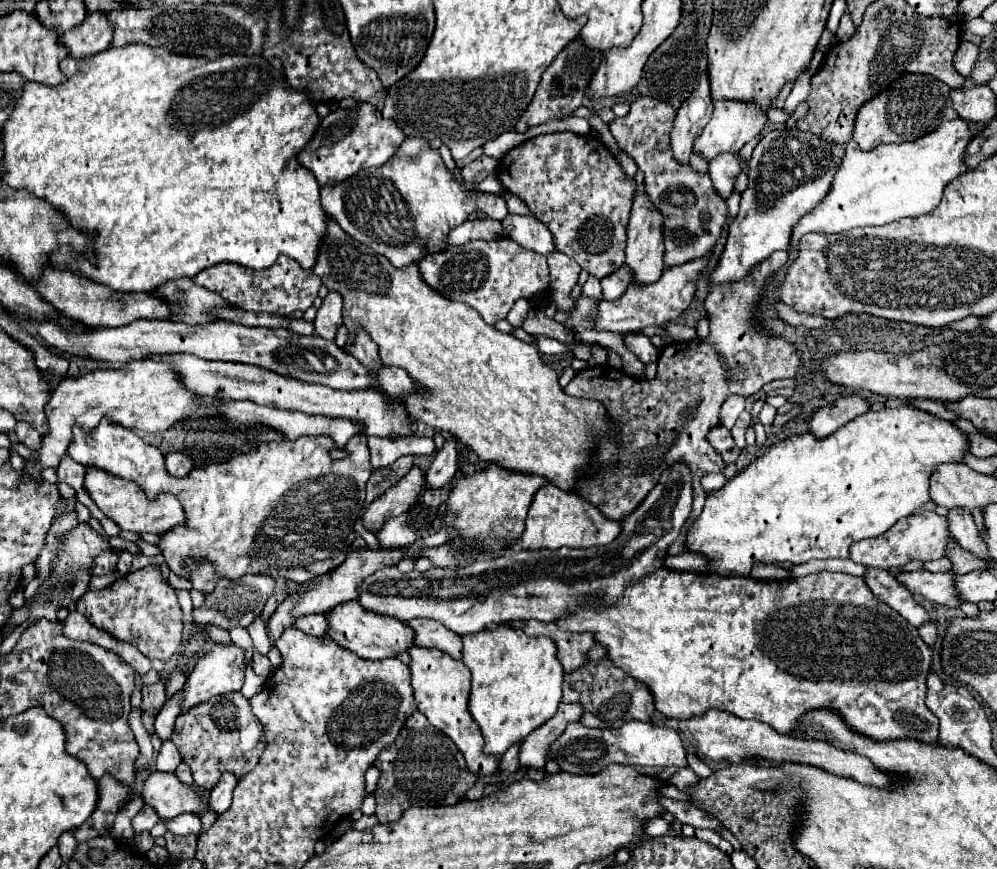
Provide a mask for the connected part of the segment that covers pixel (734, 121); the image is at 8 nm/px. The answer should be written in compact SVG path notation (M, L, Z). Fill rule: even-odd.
M721 99L715 101L715 111L711 121L705 125L703 133L695 139L693 149L701 155L705 155L705 159L709 161L711 157L717 157L719 153L727 153L727 151L739 151L749 139L757 137L763 127L767 123L767 117L763 115L763 111L759 109L759 105L755 103L747 103L747 101L729 101L729 99Z

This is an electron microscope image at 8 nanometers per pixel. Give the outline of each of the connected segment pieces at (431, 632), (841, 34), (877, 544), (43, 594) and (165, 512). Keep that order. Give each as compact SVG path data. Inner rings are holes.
M411 619L407 625L413 629L413 645L417 647L429 647L439 649L443 653L449 653L453 659L461 659L461 637L441 625L439 621L431 619Z
M845 13L843 19L841 19L841 25L837 29L837 39L839 41L849 41L853 37L853 33L855 33L855 25L853 25L849 13Z
M935 511L915 513L909 517L899 519L887 533L861 539L849 549L849 557L855 563L867 565L867 567L879 567L879 569L891 569L891 567L903 567L905 563L919 559L919 561L933 561L943 559L947 555L951 533L949 533L949 521L947 517L939 517Z
M79 523L73 531L69 531L65 535L65 543L59 545L59 557L57 561L53 563L53 573L49 573L49 577L43 581L43 587L45 589L39 589L37 591L37 597L31 599L31 603L25 603L27 607L19 607L19 609L13 609L9 619L7 619L7 625L11 625L13 629L17 629L19 625L23 625L25 621L29 619L55 619L55 613L57 609L61 607L69 607L71 601L79 601L79 597L83 597L87 591L89 591L89 581L91 581L91 575L93 575L93 565L91 561L103 551L103 549L111 549L109 545L109 539L99 535L89 523Z
M97 467L85 469L83 487L89 493L89 497L97 503L97 507L109 519L113 519L123 531L161 535L167 529L173 529L175 525L183 523L183 517L185 517L185 511L179 505L175 495L163 495L157 501L147 501L143 489L135 481L129 481L129 479L123 479L123 477L115 477L115 475L107 473L103 469L97 469Z

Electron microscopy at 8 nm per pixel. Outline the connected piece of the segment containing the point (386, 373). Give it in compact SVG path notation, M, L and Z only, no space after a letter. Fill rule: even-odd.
M383 365L383 373L379 373L379 381L383 381L383 389L387 389L391 397L417 391L417 385L411 381L411 377L403 369L397 369L397 367Z

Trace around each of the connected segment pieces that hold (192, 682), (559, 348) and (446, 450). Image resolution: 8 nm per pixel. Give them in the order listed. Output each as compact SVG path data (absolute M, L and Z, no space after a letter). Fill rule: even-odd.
M213 645L209 653L199 657L195 669L189 673L187 683L183 685L183 701L181 701L181 713L187 713L195 705L207 701L213 695L223 695L223 693L233 693L241 691L243 681L245 681L245 665L243 665L245 653L235 647L235 645Z
M537 335L537 349L539 353L547 353L547 355L557 355L557 353L571 353L571 347L565 345L565 343L559 343L555 339L549 339L549 337L543 337L543 335Z
M449 437L443 445L441 451L437 451L435 461L431 463L429 471L427 471L427 485L431 489L439 489L443 485L447 485L455 473L457 473L457 439Z

